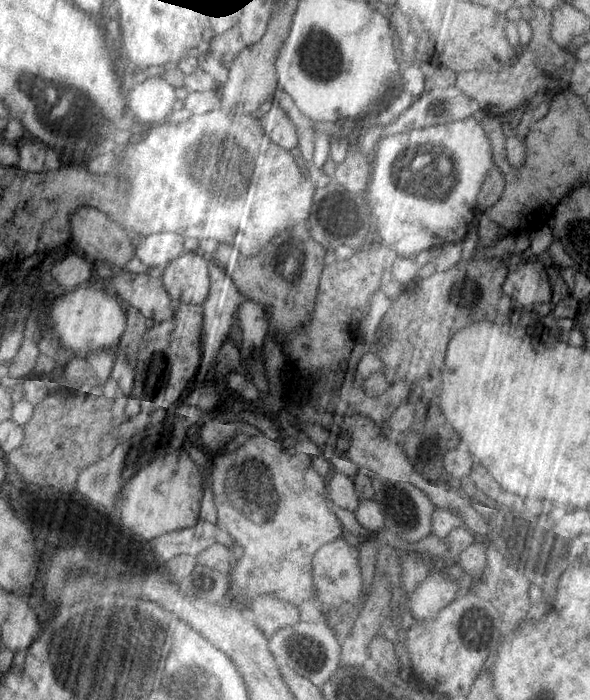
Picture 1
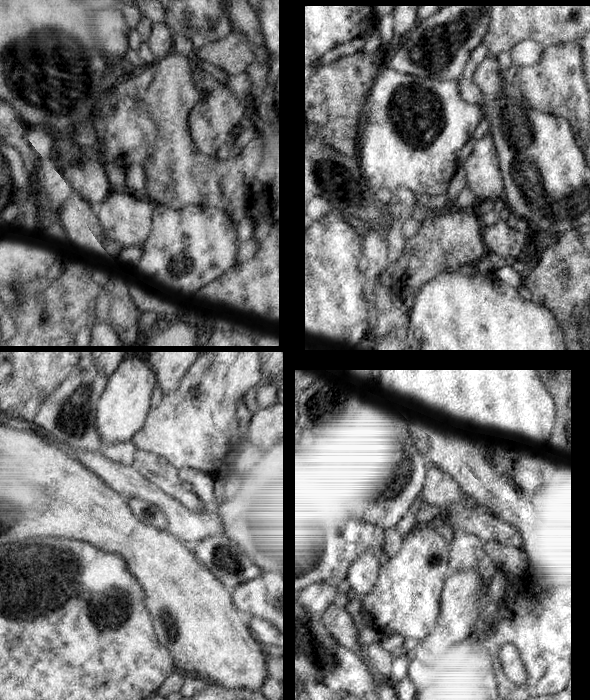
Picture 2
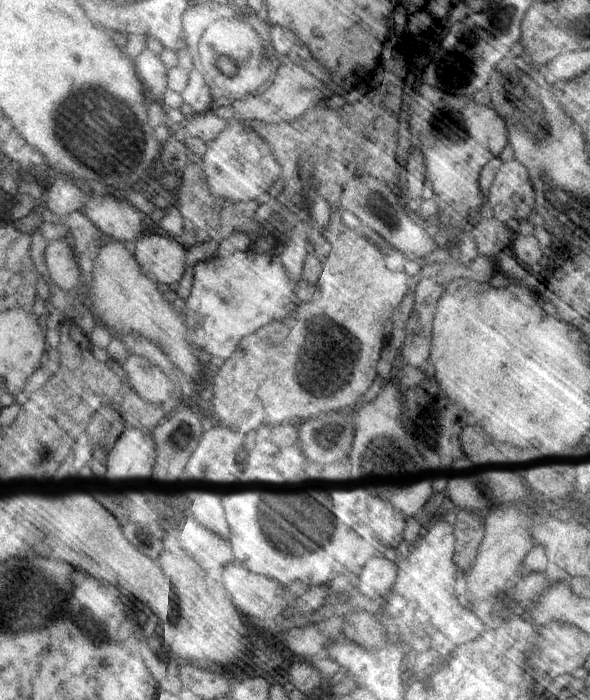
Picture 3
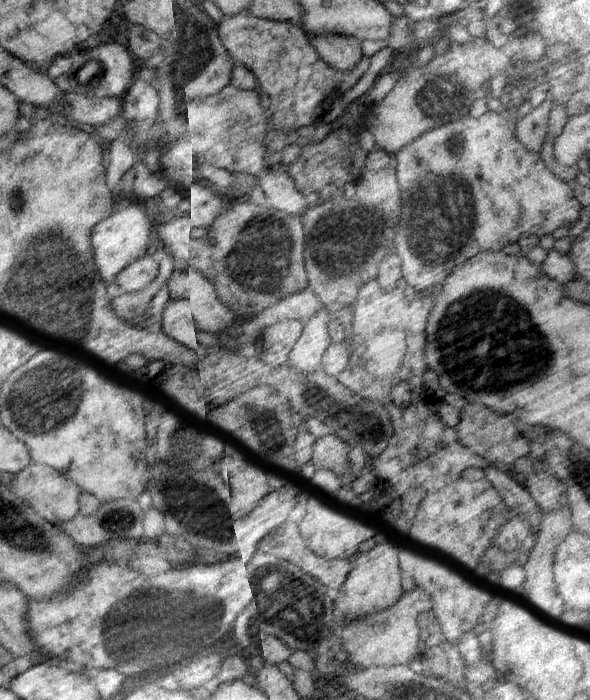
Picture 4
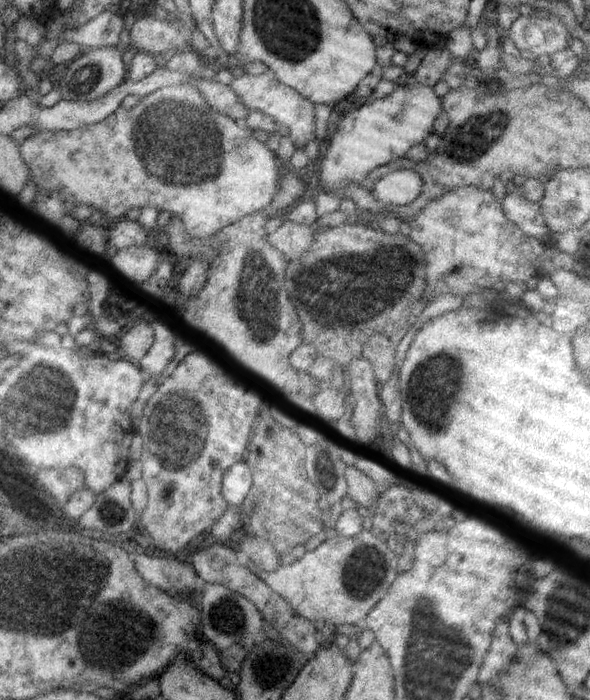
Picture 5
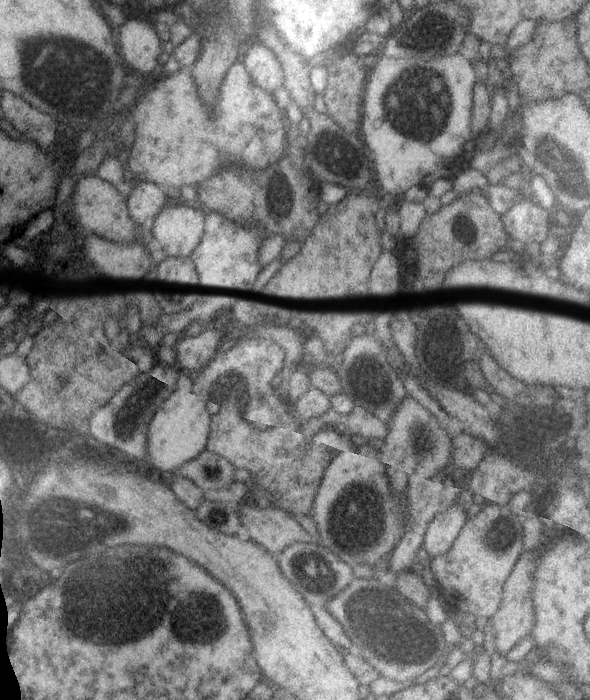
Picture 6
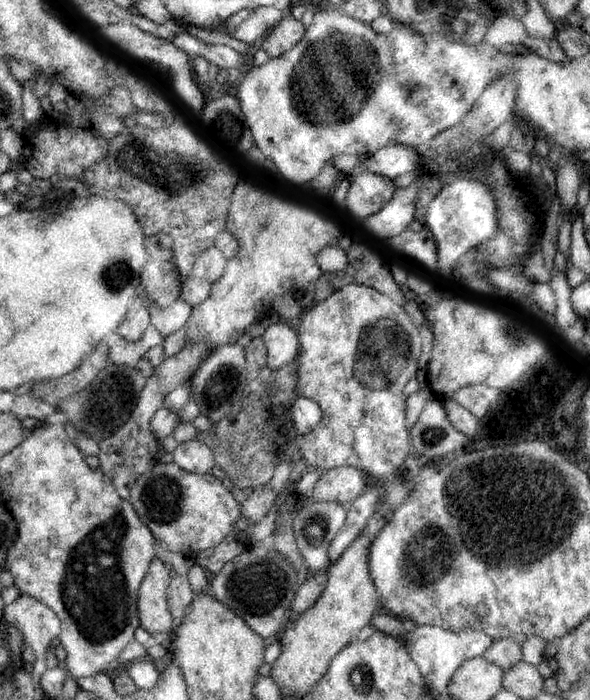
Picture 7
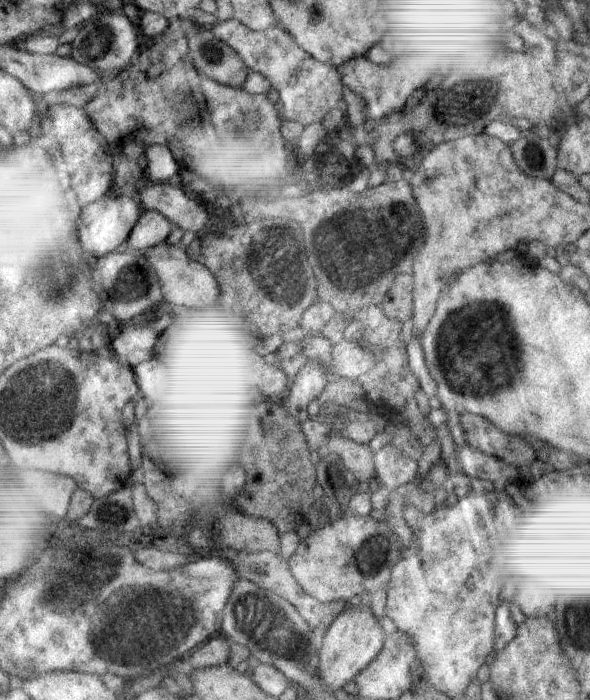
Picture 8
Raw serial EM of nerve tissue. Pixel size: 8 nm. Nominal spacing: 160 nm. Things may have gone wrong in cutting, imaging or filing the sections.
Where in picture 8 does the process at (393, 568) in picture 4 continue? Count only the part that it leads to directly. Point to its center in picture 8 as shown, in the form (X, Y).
(355, 638)

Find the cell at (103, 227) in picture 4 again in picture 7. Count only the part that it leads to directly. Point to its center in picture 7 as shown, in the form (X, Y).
(461, 214)

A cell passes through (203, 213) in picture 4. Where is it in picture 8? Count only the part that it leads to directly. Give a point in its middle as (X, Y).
(189, 214)

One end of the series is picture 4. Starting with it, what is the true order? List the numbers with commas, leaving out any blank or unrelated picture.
4, 8, 5, 7, 1, 6, 2, 3

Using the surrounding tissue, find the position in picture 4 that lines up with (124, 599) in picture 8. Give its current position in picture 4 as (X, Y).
(133, 604)

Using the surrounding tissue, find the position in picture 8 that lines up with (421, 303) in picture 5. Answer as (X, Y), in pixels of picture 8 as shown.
(437, 260)

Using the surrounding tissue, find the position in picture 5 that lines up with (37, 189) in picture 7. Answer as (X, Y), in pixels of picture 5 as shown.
(505, 295)

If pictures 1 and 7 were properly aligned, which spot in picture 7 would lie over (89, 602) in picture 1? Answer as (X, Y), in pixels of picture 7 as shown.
(544, 449)

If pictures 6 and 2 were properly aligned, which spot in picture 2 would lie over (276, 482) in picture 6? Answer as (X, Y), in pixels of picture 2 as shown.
(204, 481)

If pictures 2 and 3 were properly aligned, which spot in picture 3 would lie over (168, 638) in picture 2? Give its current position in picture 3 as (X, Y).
(171, 633)

